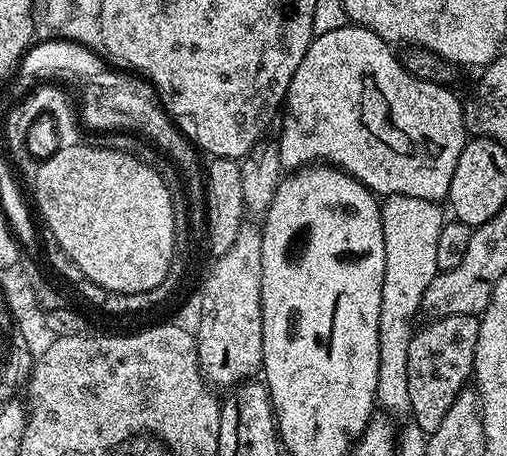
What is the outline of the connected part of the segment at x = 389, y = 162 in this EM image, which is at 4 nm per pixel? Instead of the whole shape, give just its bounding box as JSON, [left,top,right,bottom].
[276,24,467,204]

